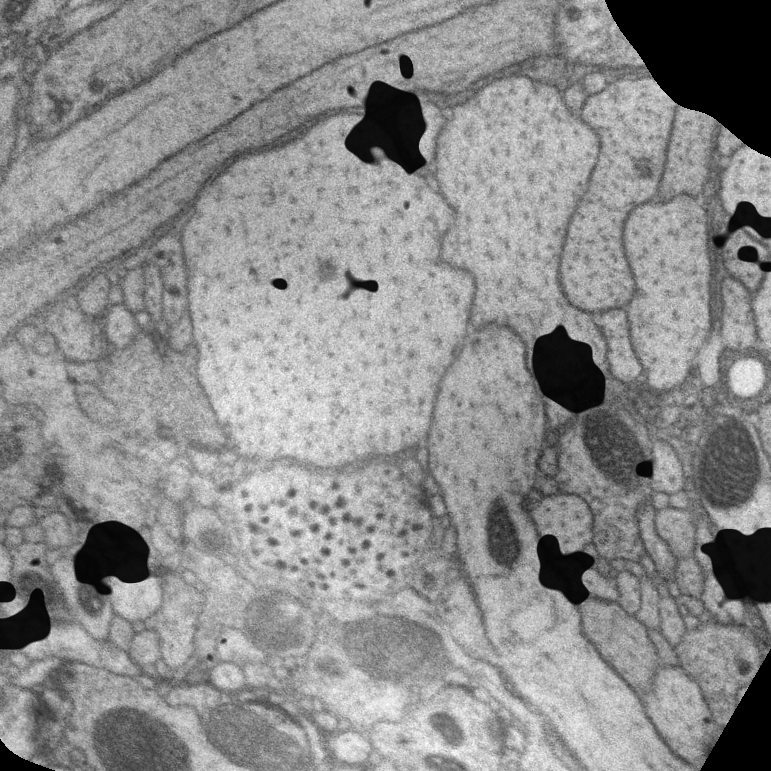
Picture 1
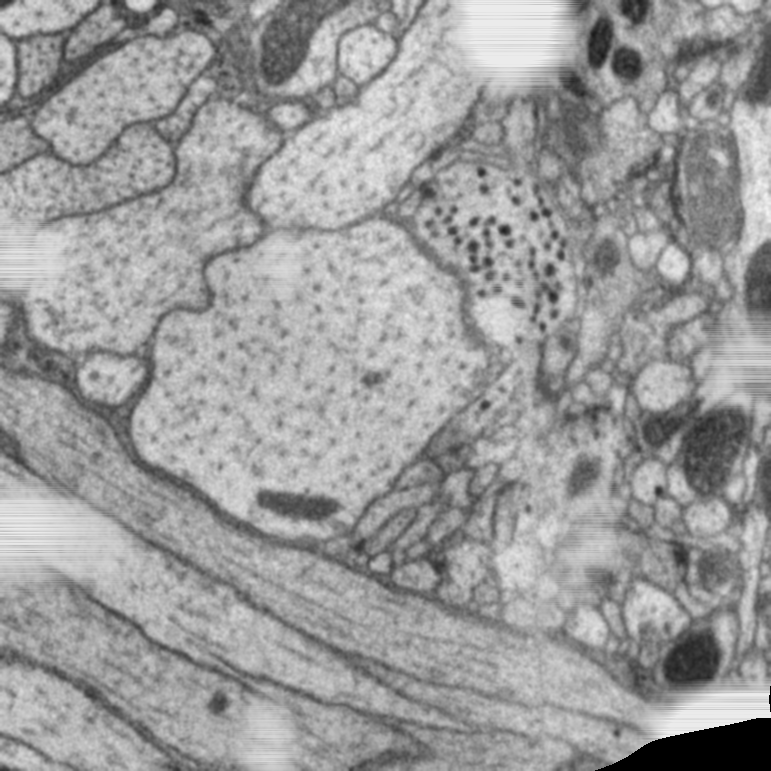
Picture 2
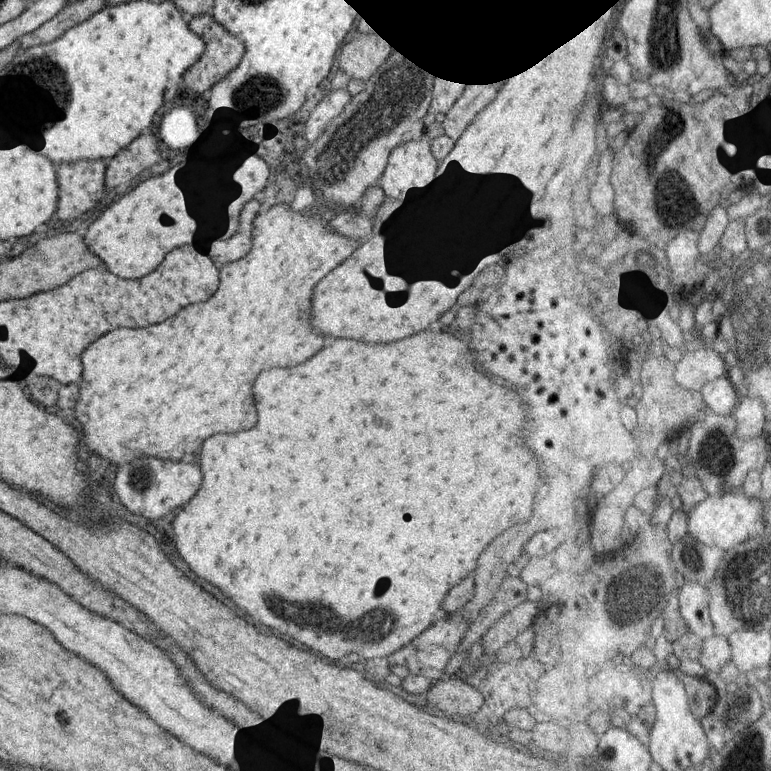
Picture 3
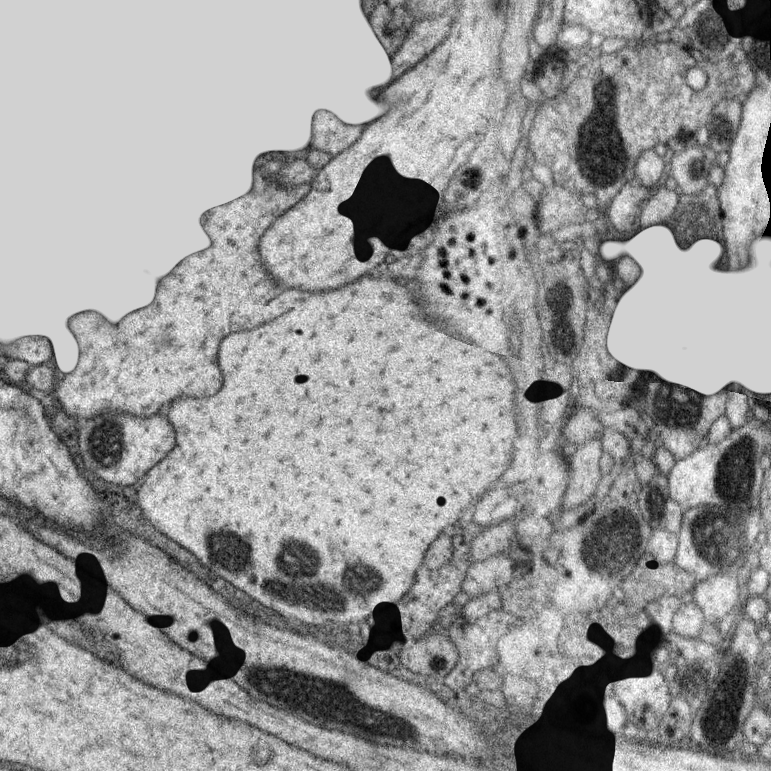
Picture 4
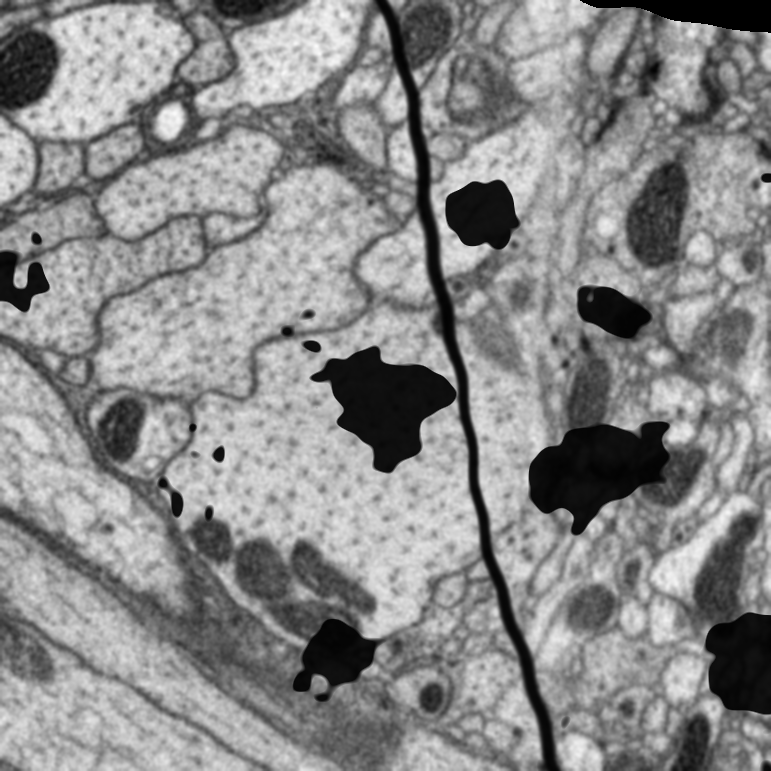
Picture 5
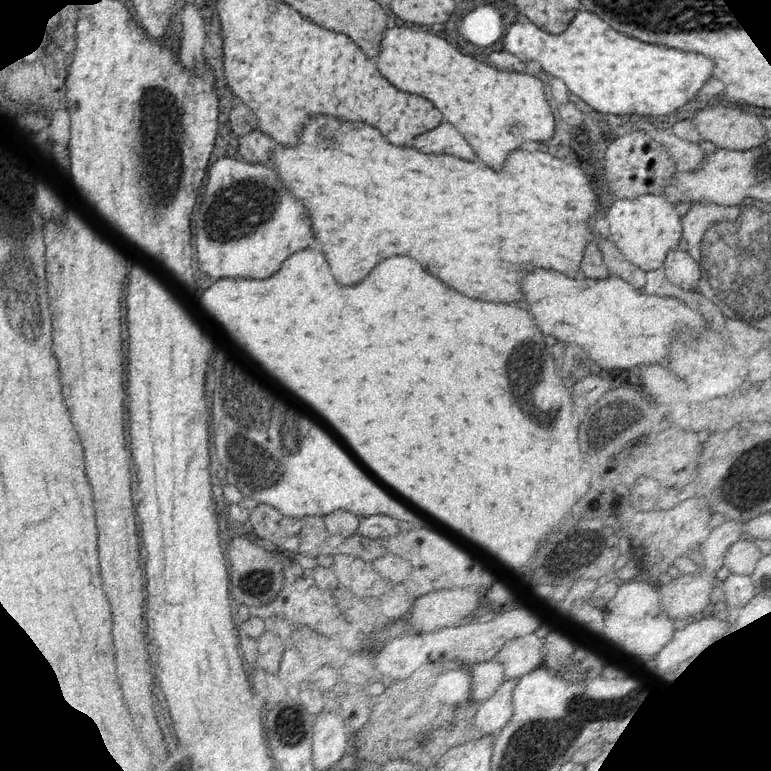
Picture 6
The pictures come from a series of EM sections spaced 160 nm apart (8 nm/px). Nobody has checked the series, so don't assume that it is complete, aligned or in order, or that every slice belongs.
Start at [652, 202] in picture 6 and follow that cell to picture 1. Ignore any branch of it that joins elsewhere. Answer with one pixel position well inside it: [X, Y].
[564, 521]

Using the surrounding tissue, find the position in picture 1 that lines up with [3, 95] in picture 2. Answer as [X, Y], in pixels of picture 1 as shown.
[728, 197]

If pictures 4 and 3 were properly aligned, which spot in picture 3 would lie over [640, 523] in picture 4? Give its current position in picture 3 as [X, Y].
[675, 566]

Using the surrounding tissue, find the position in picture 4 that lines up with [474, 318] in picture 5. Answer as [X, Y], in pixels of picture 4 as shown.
[439, 258]

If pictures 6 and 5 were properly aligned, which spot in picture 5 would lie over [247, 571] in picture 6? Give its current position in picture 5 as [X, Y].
[421, 690]

